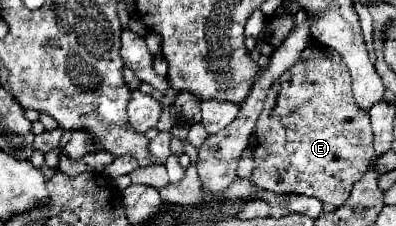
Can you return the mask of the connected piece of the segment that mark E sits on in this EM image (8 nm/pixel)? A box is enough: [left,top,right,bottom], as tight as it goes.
[253,40,373,206]

